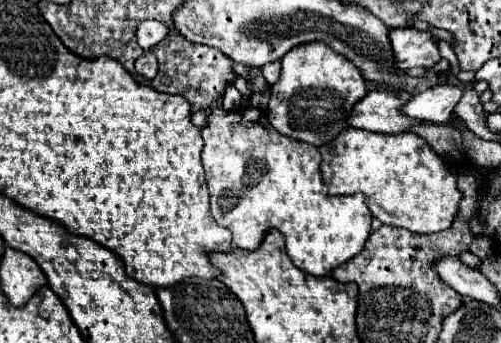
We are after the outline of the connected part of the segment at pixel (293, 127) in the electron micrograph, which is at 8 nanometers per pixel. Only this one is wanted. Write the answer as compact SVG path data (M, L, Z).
M305 43L303 47L295 47L281 59L281 65L283 65L281 79L279 79L279 83L273 85L269 111L267 111L271 125L279 133L305 141L305 143L311 143L315 147L333 143L343 131L347 131L347 127L349 127L347 119L351 117L355 103L359 103L369 93L363 77L359 75L359 69L351 61L347 61L343 55L331 51L325 43Z

